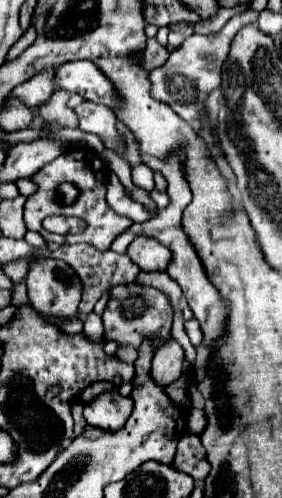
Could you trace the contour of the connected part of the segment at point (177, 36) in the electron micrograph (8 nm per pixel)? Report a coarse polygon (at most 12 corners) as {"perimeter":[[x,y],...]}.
{"perimeter":[[177,22],[169,26],[169,44],[181,46],[193,34],[193,24]]}

